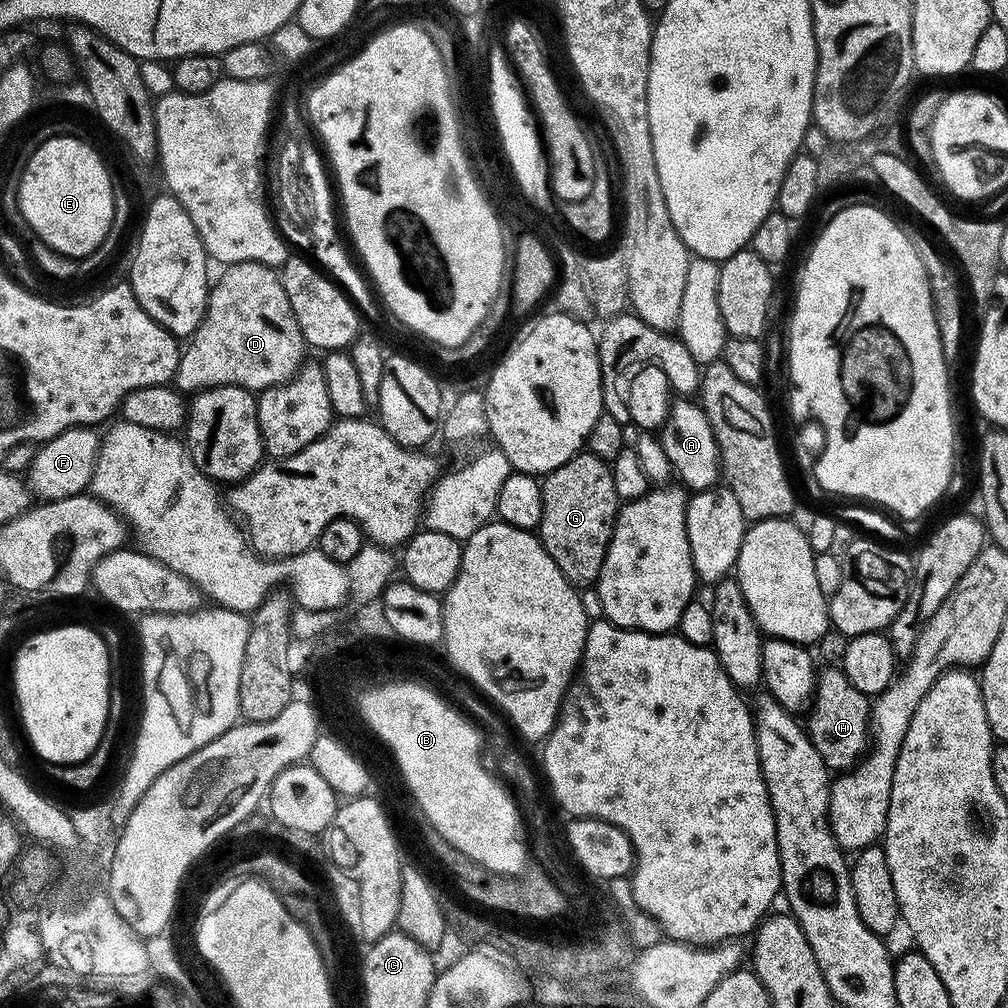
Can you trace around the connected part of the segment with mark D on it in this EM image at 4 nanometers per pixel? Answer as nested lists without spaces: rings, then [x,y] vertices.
[[[238,262],[237,264],[227,265],[221,272],[224,273],[217,280],[215,277],[214,283],[211,285],[208,294],[208,305],[204,311],[204,321],[187,341],[187,344],[189,343],[188,348],[186,344],[183,349],[178,362],[178,370],[174,377],[175,387],[184,394],[195,394],[205,388],[217,388],[218,386],[238,386],[239,388],[247,388],[253,394],[259,394],[266,388],[277,388],[280,384],[287,384],[305,363],[304,352],[306,353],[306,345],[302,330],[298,326],[298,318],[294,318],[294,310],[290,310],[290,298],[286,298],[286,290],[282,290],[279,271],[258,262]]]

